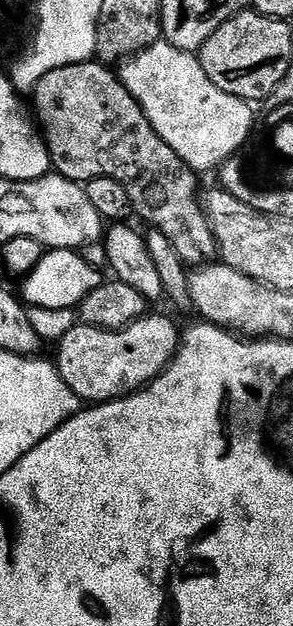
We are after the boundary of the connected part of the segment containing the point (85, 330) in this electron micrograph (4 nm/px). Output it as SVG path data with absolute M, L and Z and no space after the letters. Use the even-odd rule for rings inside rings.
M147 314L119 332L105 332L78 322L57 341L56 367L68 390L72 390L79 401L107 404L152 383L178 353L179 343L180 328L166 316Z

